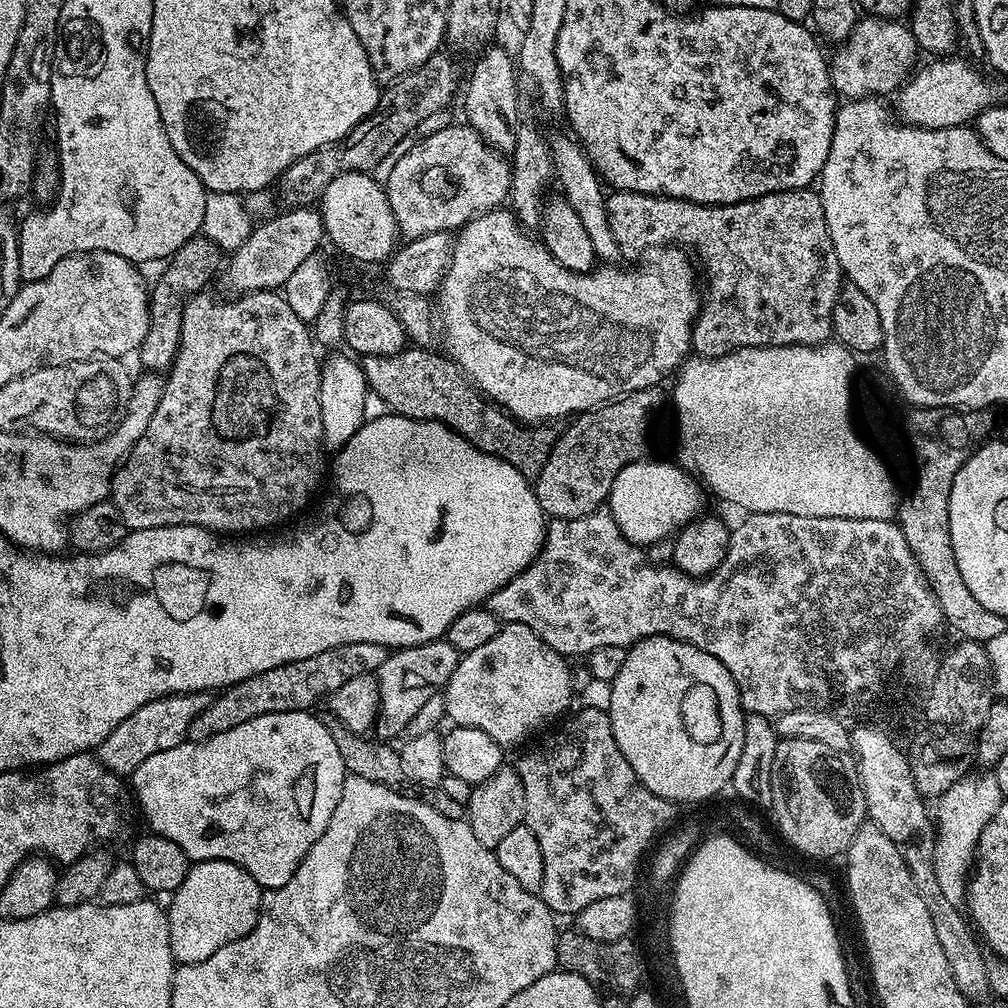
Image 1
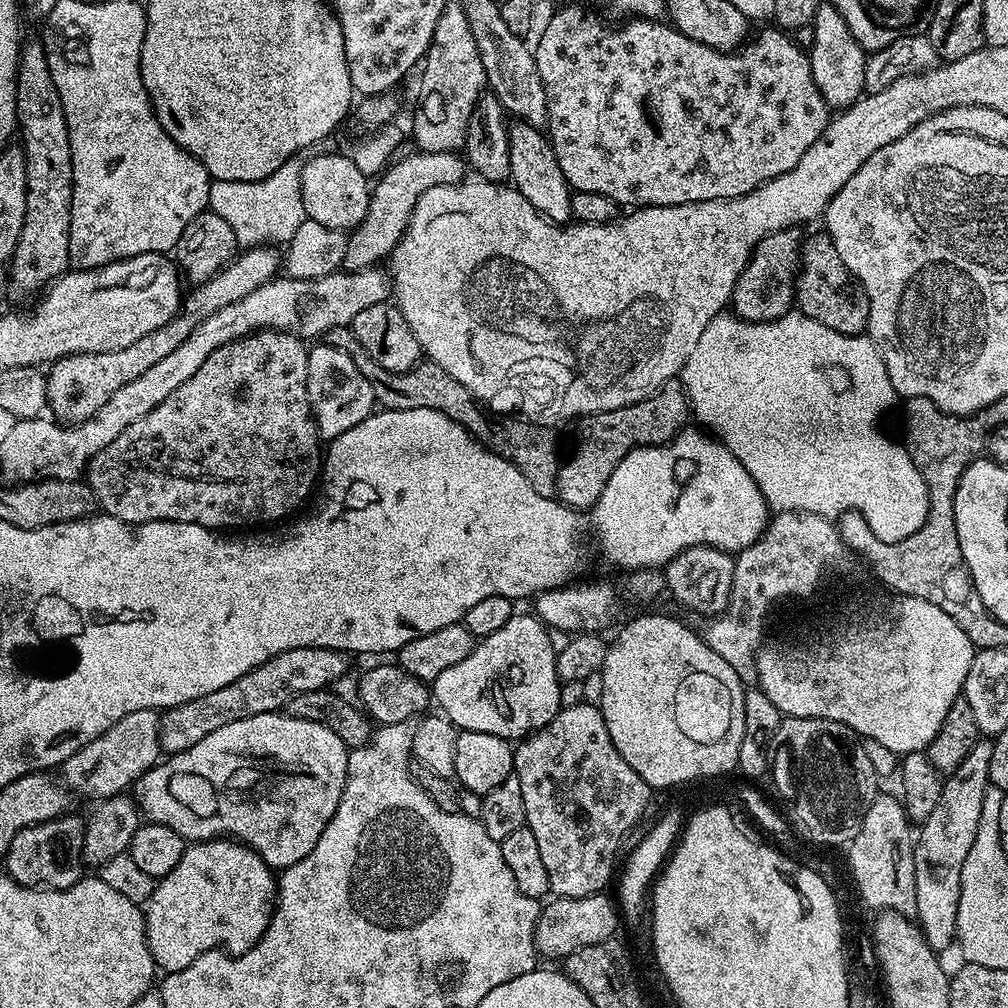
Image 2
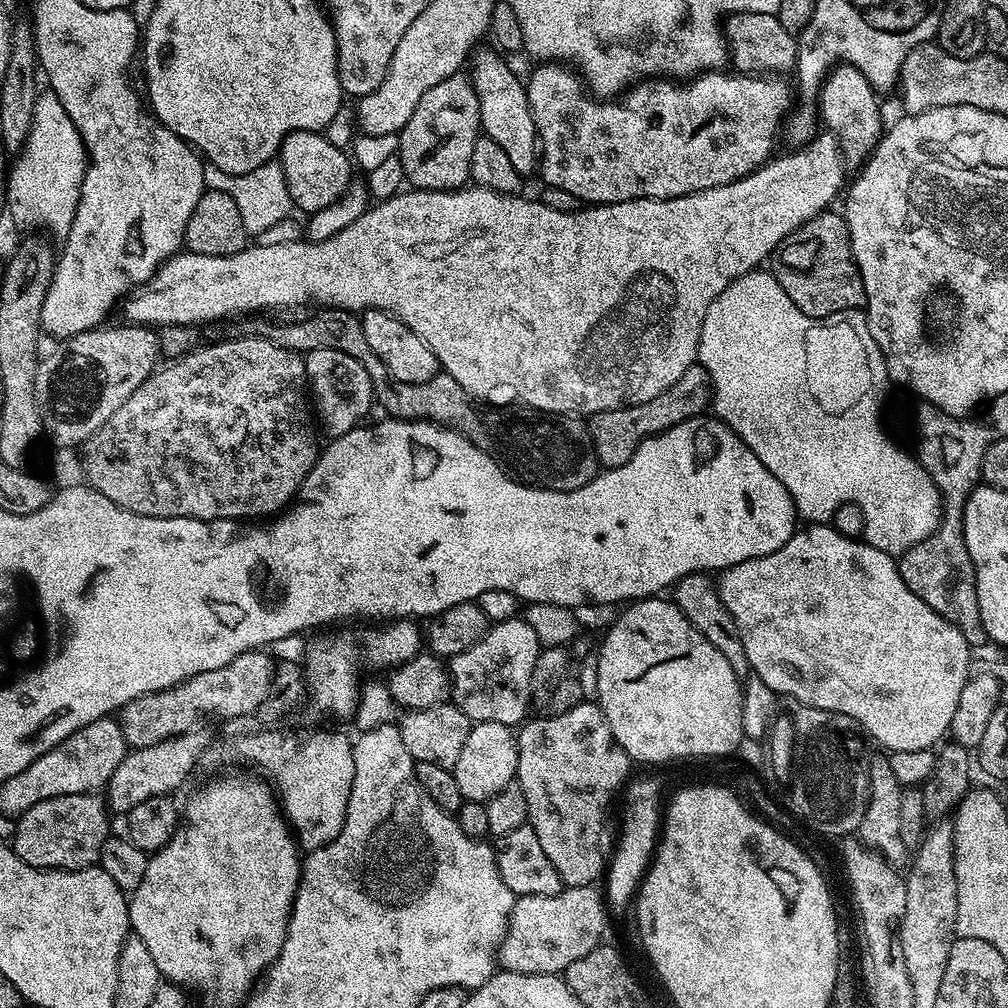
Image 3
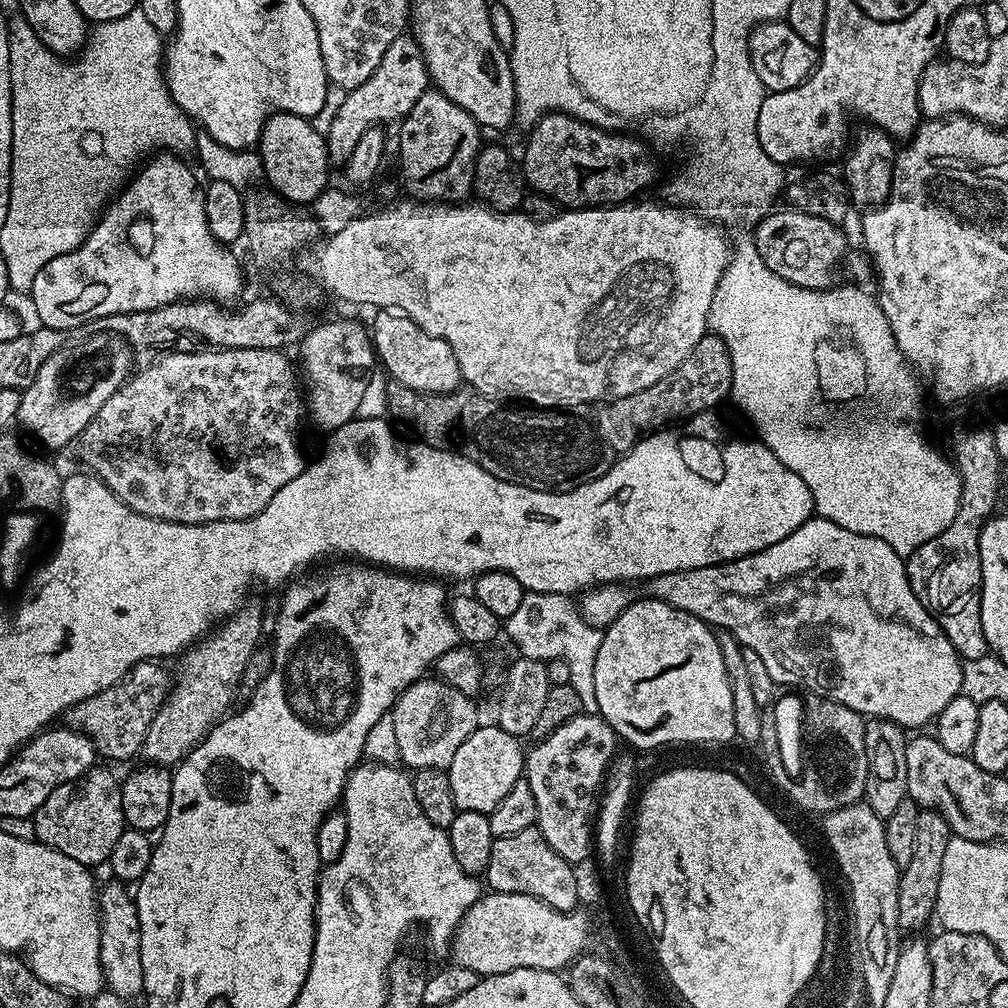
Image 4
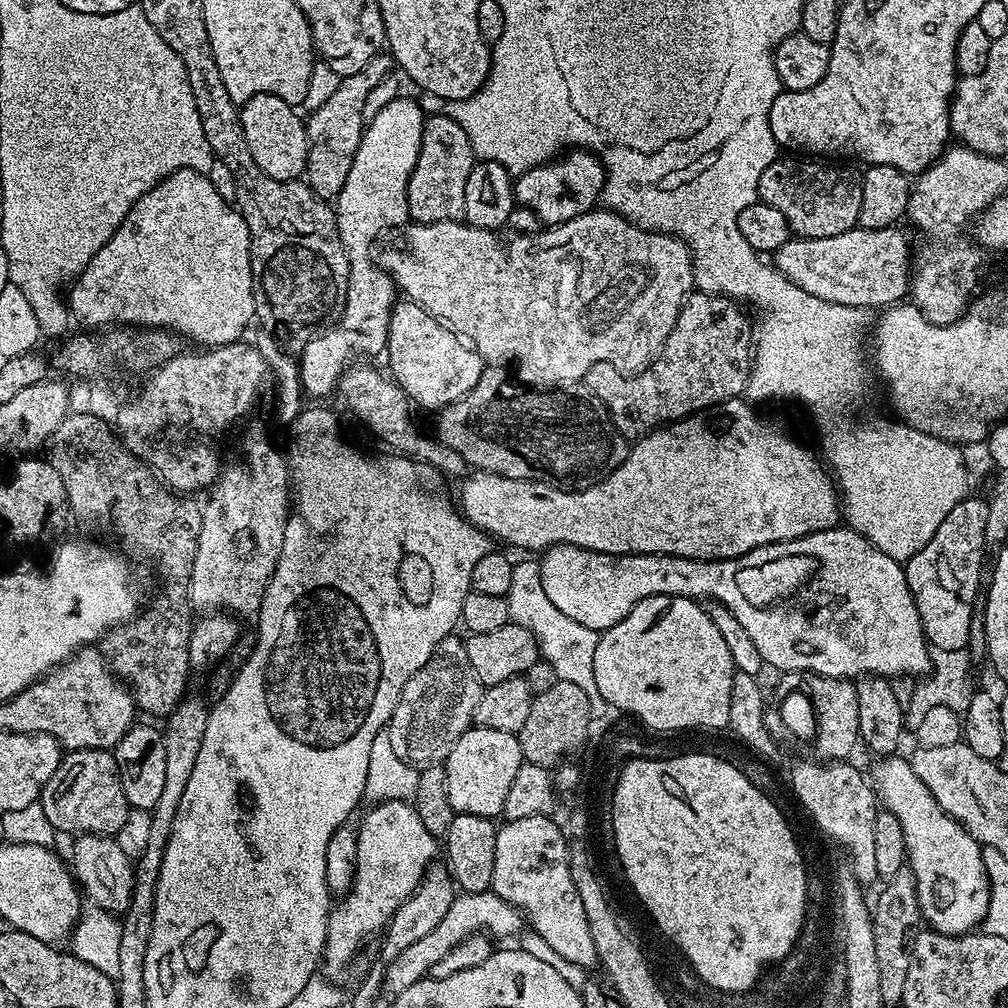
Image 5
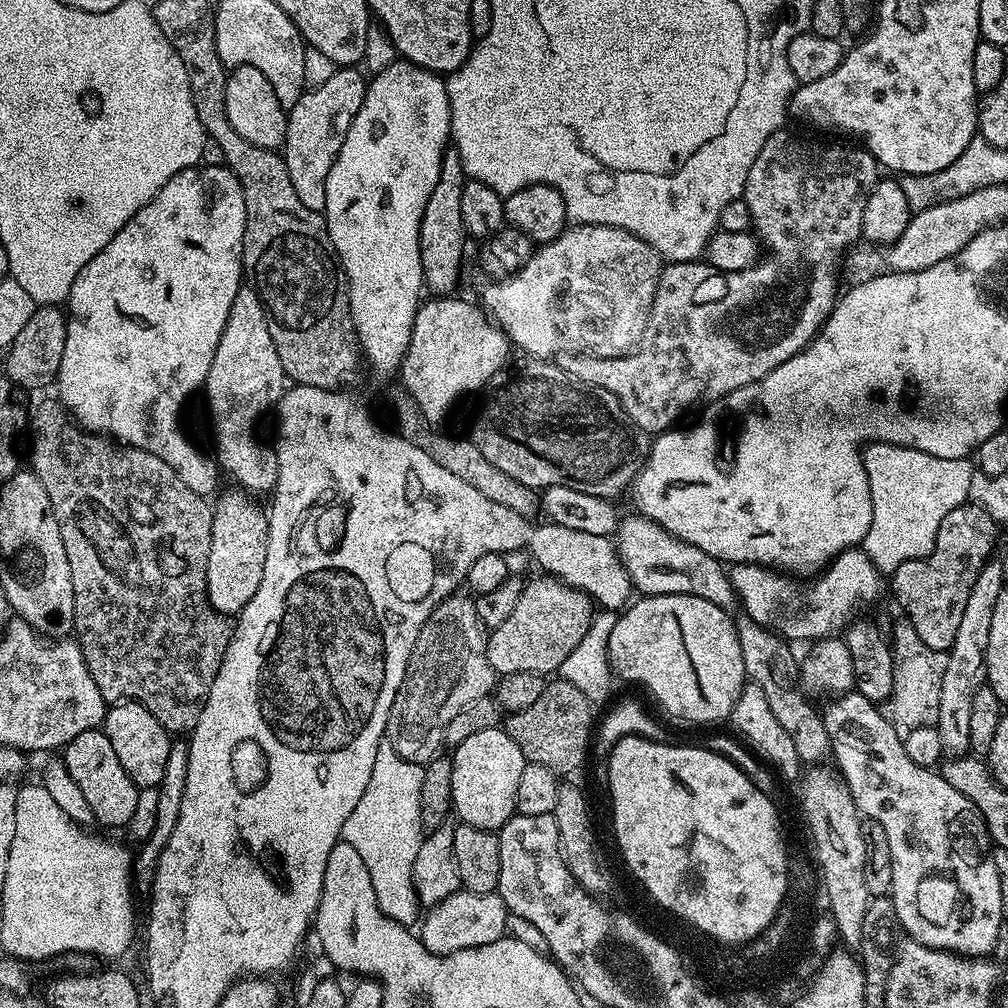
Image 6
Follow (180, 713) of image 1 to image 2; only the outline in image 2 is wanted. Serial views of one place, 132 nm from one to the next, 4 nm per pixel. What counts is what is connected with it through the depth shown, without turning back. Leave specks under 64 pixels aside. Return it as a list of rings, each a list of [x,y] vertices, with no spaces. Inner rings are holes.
[[[157,709],[134,710],[134,714],[126,714],[126,718],[114,722],[106,734],[98,734],[98,738],[86,742],[82,750],[66,758],[62,765],[62,783],[73,793],[81,792],[84,796],[118,796],[127,793],[161,756],[160,716]]]

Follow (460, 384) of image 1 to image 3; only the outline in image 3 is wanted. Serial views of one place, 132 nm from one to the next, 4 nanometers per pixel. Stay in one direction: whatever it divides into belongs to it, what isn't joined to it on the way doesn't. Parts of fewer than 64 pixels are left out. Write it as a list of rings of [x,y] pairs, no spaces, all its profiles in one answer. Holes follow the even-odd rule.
[[[321,307],[313,316],[308,316],[304,321],[296,320],[293,324],[284,324],[270,332],[270,338],[283,348],[291,352],[307,354],[314,350],[342,350],[342,354],[350,354],[370,374],[374,400],[377,405],[385,408],[389,417],[398,420],[428,420],[431,424],[440,424],[443,428],[452,428],[462,434],[478,450],[490,454],[499,462],[505,472],[511,474],[522,484],[531,484],[533,488],[545,488],[555,492],[569,492],[586,486],[601,471],[602,465],[596,459],[596,448],[592,445],[592,434],[589,425],[583,419],[575,416],[557,416],[550,412],[537,412],[535,408],[523,406],[481,406],[468,391],[458,383],[453,376],[438,374],[426,382],[402,382],[394,378],[386,370],[382,358],[370,350],[366,342],[366,334],[362,334],[360,316],[355,311],[346,308]]]

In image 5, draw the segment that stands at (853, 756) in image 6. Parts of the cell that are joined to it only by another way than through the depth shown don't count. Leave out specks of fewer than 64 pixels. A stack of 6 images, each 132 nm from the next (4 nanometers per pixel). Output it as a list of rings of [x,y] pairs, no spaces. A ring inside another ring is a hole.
[[[893,754],[875,761],[876,769],[870,772],[870,780],[874,785],[877,801],[882,805],[883,811],[894,814],[902,825],[902,834],[906,837],[906,864],[911,868],[916,879],[918,890],[918,906],[923,923],[933,932],[941,932],[947,936],[963,936],[973,930],[979,929],[988,918],[990,894],[992,887],[986,874],[984,865],[984,848],[974,837],[964,829],[959,820],[950,818],[934,800],[934,794],[926,790],[922,778],[914,774],[911,763],[904,760],[900,754]]]

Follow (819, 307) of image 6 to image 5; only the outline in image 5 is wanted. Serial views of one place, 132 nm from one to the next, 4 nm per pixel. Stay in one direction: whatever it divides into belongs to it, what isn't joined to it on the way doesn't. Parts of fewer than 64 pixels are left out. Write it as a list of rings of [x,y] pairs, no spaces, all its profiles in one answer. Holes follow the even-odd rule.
[[[776,159],[762,170],[760,183],[759,199],[786,217],[789,233],[796,238],[830,238],[830,234],[857,227],[858,210],[862,210],[861,177],[836,164],[811,164],[811,159],[796,159],[800,160]],[[699,290],[693,291],[678,314],[676,328],[670,330],[659,356],[651,366],[641,372],[625,375],[606,362],[598,362],[586,370],[583,387],[588,387],[589,394],[601,400],[599,403],[606,409],[607,415],[611,416],[616,428],[629,438],[646,436],[657,428],[675,424],[677,420],[687,420],[709,408],[723,406],[729,400],[737,399],[747,389],[748,375],[752,373],[754,324],[748,321],[743,310],[737,301],[710,296]]]

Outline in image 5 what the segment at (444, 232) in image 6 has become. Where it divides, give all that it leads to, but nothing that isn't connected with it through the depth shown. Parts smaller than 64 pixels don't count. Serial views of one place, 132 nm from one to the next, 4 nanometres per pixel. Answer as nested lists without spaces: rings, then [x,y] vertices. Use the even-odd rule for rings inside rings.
[[[429,115],[422,130],[422,146],[418,150],[418,162],[410,174],[408,183],[408,218],[418,224],[433,224],[447,220],[464,220],[466,210],[466,178],[477,164],[466,130],[454,122],[452,116]]]

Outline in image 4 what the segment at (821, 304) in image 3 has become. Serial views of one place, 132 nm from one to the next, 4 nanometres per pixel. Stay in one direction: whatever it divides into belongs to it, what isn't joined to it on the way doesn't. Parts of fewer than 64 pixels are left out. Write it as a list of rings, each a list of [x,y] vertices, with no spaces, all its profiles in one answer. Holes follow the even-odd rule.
[[[784,206],[781,212],[771,212],[764,214],[769,216],[762,217],[754,231],[756,249],[758,254],[762,254],[762,262],[766,262],[778,278],[786,278],[786,282],[794,286],[833,287],[837,283],[836,268],[838,272],[838,265],[849,251],[843,232],[845,229],[839,224],[826,222],[826,218],[814,218],[814,214],[798,212],[791,206]]]

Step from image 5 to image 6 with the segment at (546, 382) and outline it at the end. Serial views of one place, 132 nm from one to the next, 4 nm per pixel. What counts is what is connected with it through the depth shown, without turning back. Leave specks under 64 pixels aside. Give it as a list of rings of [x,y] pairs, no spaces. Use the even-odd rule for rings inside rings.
[[[578,224],[569,227],[557,240],[549,244],[539,245],[533,251],[532,256],[517,272],[504,279],[497,279],[495,282],[488,282],[484,288],[483,307],[490,313],[491,319],[508,337],[513,345],[516,344],[524,352],[532,356],[556,356],[561,354],[575,354],[578,356],[597,356],[598,358],[614,358],[615,356],[627,356],[643,341],[650,328],[650,317],[652,315],[652,303],[654,294],[658,290],[658,282],[662,271],[662,257],[649,246],[642,242],[634,234],[630,234],[625,228],[614,226],[598,226],[597,224]]]

